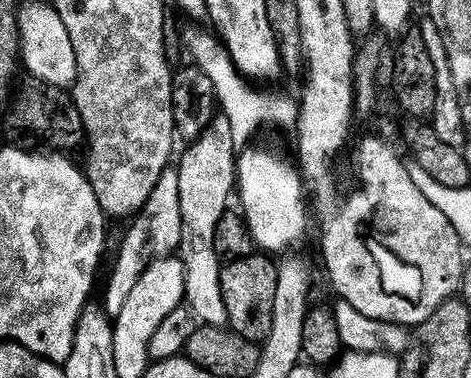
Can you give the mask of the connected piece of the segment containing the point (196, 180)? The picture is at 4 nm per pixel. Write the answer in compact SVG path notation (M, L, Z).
M218 112L214 114L213 118L207 124L207 128L203 128L203 132L200 134L194 142L188 143L184 147L185 151L181 154L181 163L175 166L177 175L179 176L179 208L181 209L181 244L179 247L179 255L181 254L181 266L185 269L185 276L183 275L183 283L185 285L184 301L187 303L190 311L195 315L198 323L207 326L225 326L227 323L227 308L223 308L223 292L221 291L221 268L222 263L217 257L215 252L215 224L219 224L219 216L223 216L223 212L230 209L231 202L229 197L233 198L235 194L235 183L237 180L237 156L239 153L239 146L231 138L231 125L230 121L225 114Z

